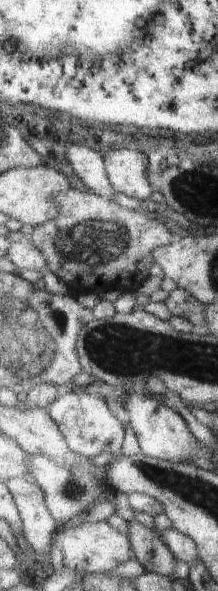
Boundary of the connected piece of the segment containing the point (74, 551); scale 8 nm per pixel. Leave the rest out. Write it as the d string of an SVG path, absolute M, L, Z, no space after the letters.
M106 520L75 527L69 525L66 527L64 523L56 535L56 541L63 550L65 566L74 574L108 573L125 562L137 559L129 537L122 534L120 530L114 529L112 523Z

